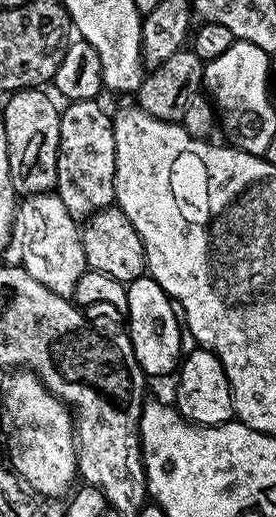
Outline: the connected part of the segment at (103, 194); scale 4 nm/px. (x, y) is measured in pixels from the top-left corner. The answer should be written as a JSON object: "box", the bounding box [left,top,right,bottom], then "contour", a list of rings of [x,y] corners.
{"box":[55,99,116,222],"contour":[[[99,99],[74,100],[60,114],[58,138],[58,174],[55,195],[62,198],[62,206],[70,210],[77,222],[83,222],[103,208],[113,207],[116,198],[114,186],[113,117],[108,116]]]}

